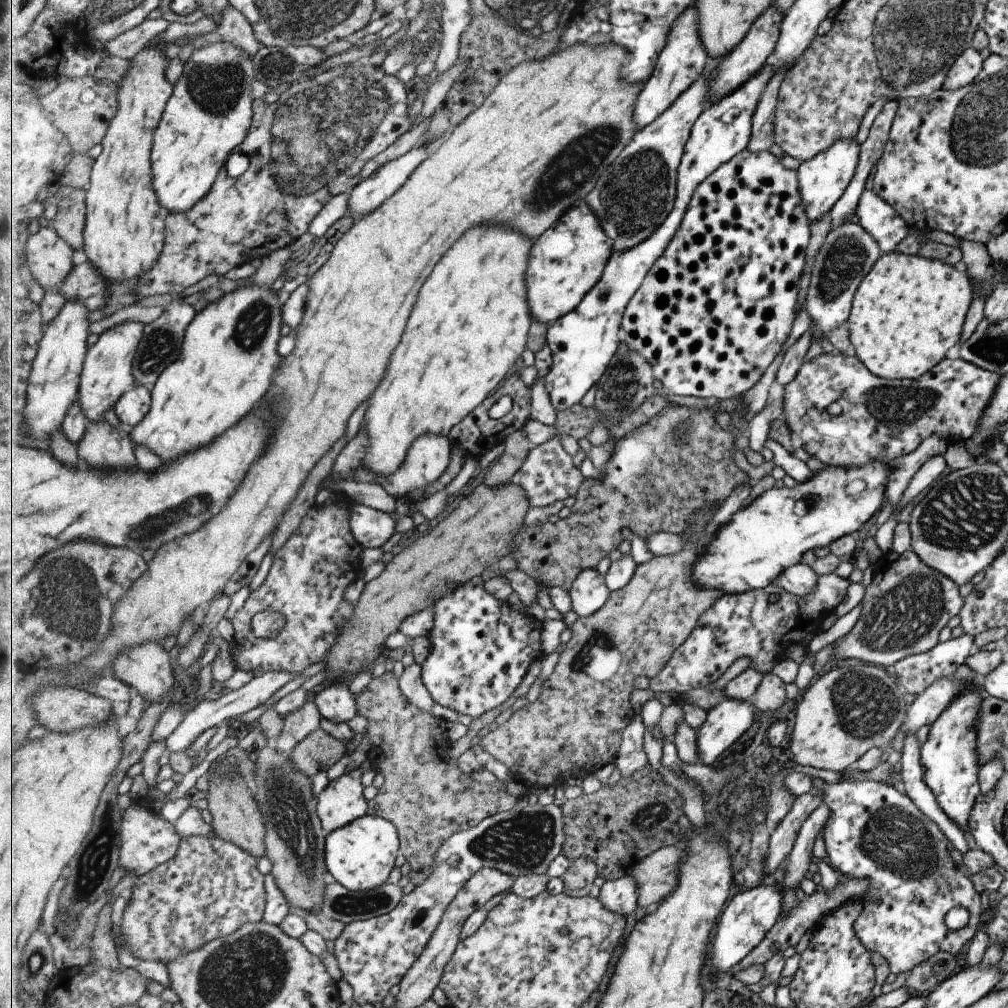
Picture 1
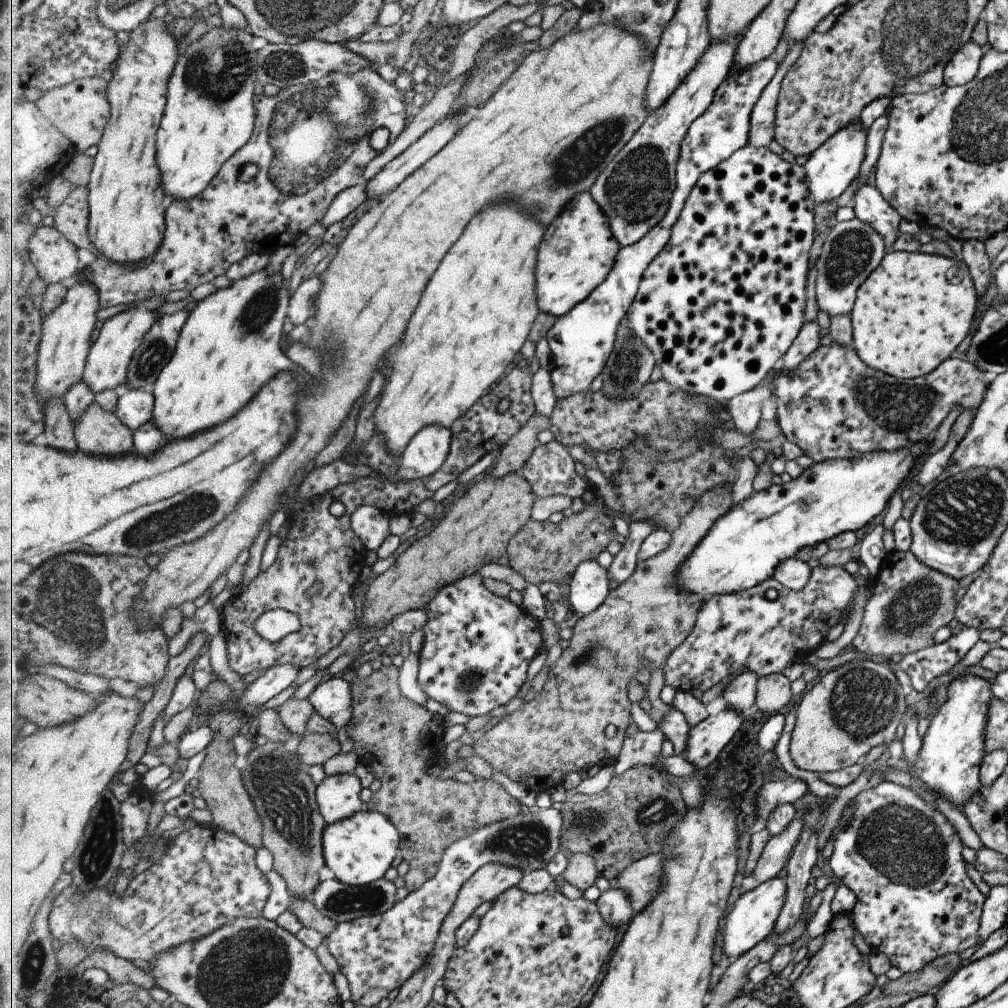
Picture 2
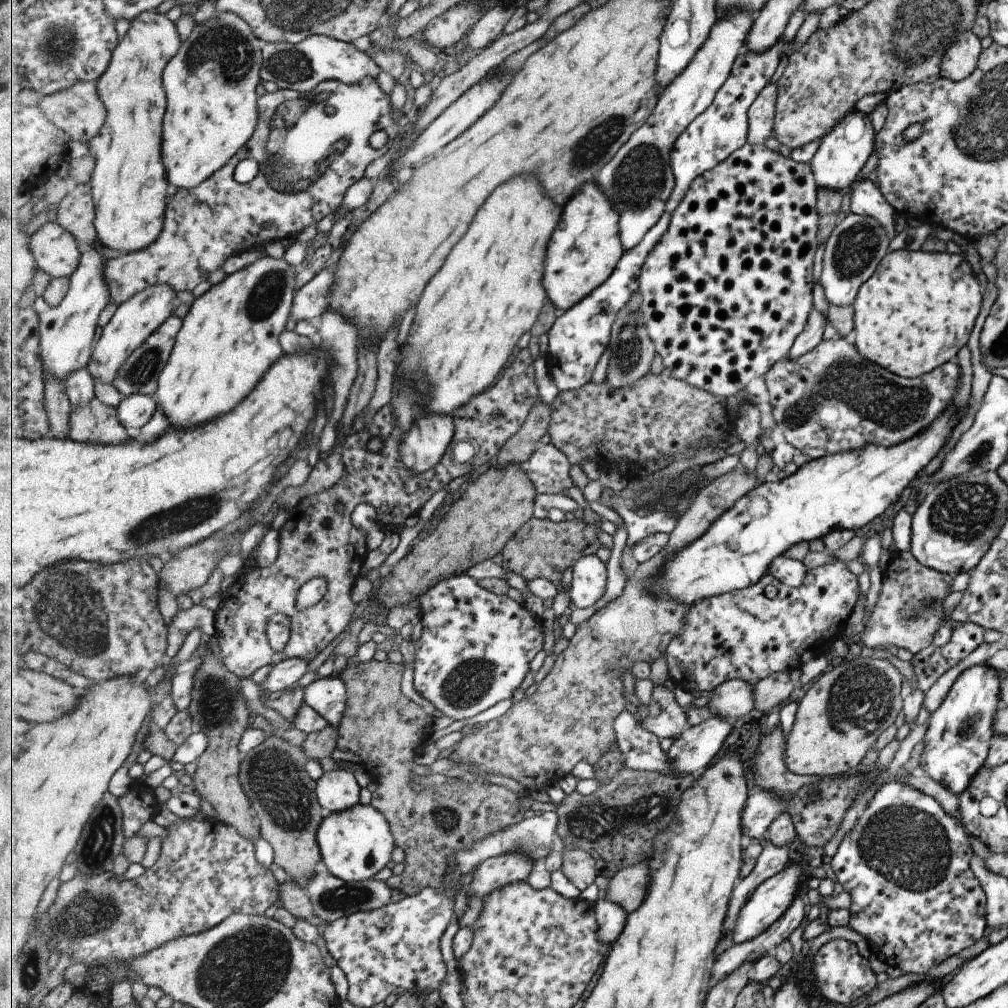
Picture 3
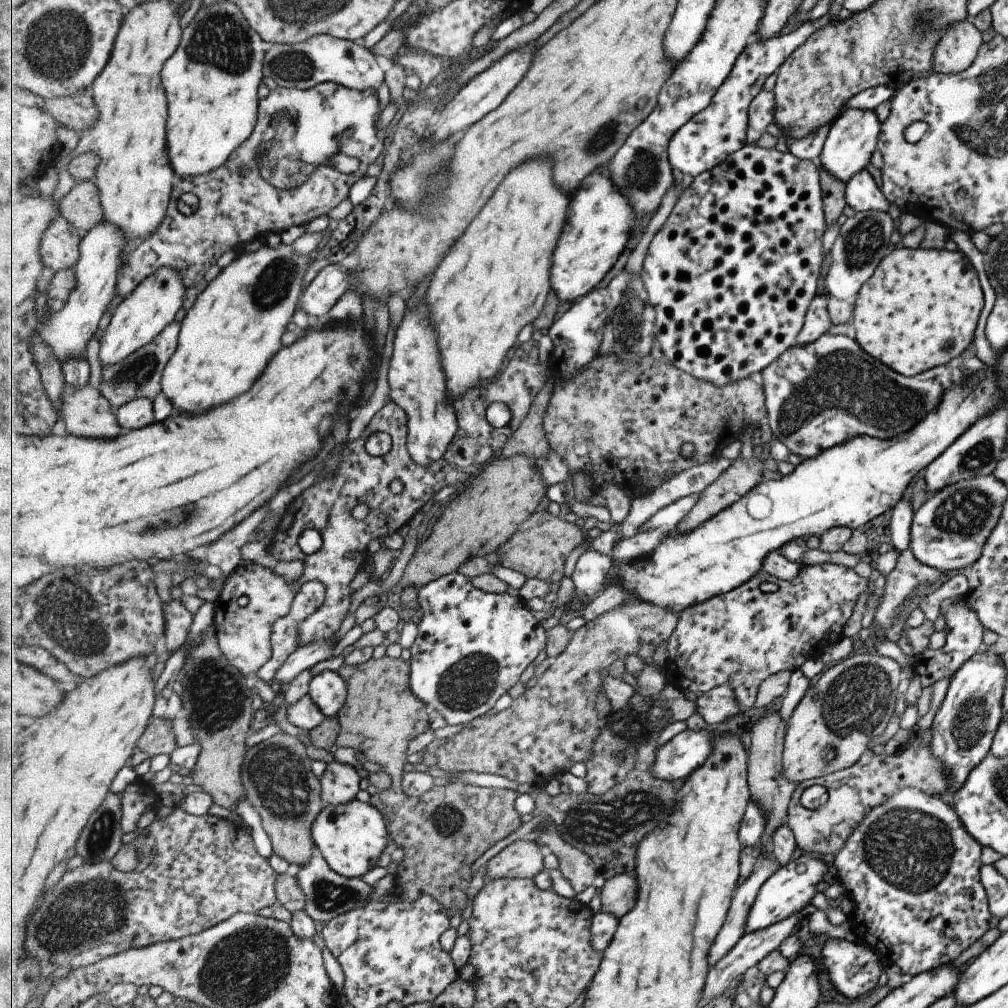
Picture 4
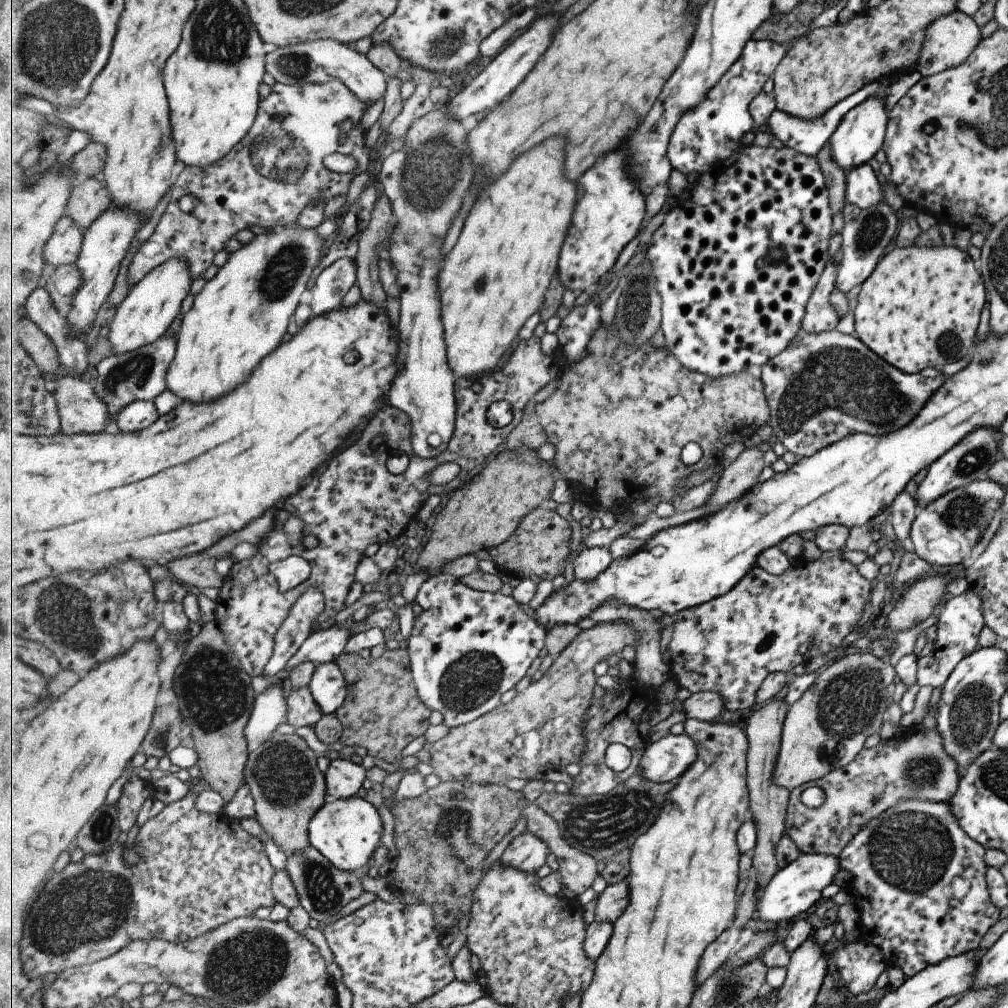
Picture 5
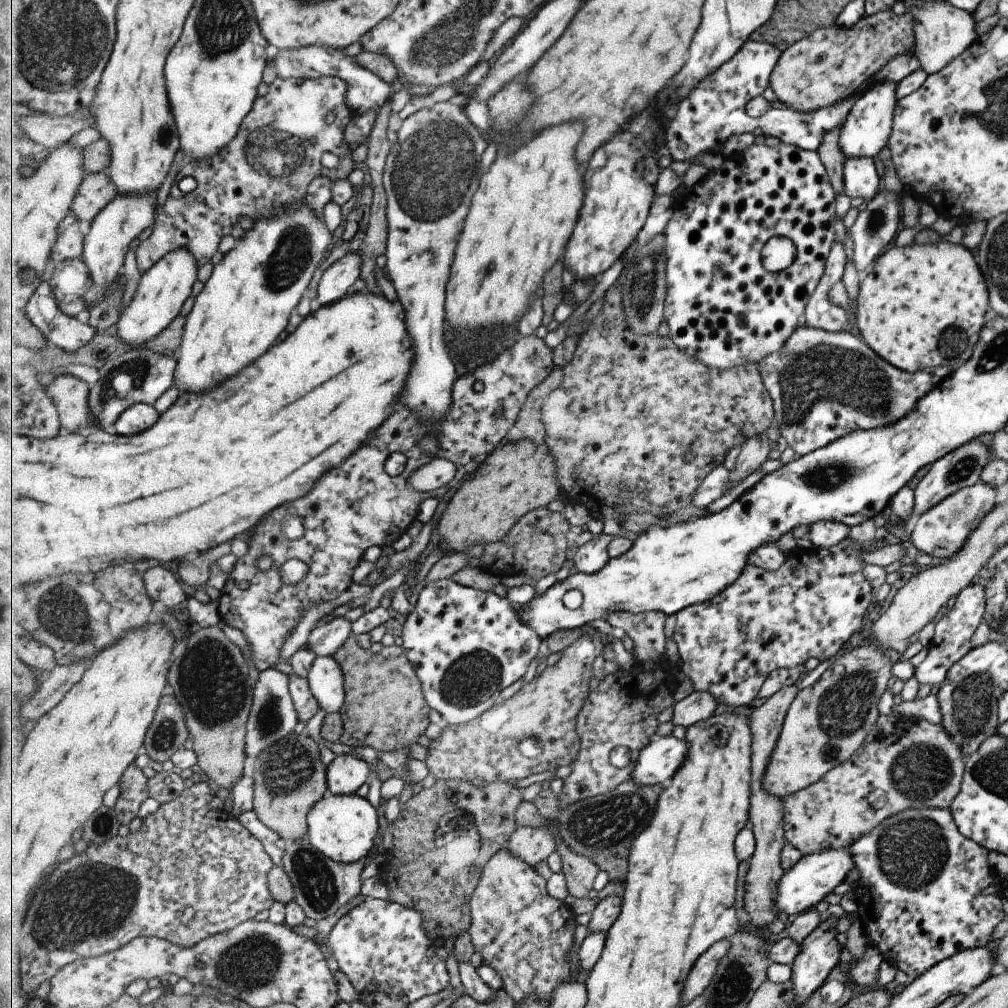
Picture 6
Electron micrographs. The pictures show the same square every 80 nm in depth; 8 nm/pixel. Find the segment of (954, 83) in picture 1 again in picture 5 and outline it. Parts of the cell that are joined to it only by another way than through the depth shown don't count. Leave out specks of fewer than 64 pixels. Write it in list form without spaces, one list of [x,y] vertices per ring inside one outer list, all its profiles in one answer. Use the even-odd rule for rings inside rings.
[[[953,11],[952,13],[937,17],[934,21],[924,26],[924,37],[913,70],[919,72],[922,77],[926,77],[952,66],[957,66],[971,54],[980,38],[979,27],[964,12]]]

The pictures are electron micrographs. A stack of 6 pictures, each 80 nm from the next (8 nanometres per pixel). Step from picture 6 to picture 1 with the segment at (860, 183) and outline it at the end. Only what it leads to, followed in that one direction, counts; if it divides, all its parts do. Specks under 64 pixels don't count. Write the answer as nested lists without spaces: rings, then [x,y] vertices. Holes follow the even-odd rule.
[[[864,190],[854,214],[865,234],[869,234],[869,238],[877,242],[879,250],[885,253],[897,251],[897,244],[907,236],[905,222],[872,190]]]

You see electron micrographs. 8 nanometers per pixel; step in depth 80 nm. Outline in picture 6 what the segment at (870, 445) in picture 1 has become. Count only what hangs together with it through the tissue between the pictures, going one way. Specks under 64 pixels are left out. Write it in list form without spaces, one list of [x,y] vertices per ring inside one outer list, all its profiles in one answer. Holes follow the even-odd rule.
[[[803,321],[779,350],[769,353],[757,365],[772,399],[773,435],[783,436],[799,457],[829,444],[845,433],[887,426],[903,418],[936,382],[929,370],[908,373],[891,366],[873,353],[860,337],[847,331],[821,330],[807,326]]]

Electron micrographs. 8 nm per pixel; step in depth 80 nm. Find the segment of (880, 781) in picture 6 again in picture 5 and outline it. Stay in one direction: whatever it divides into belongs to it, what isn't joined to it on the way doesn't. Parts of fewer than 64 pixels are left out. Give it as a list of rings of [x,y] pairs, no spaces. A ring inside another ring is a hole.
[[[923,726],[906,727],[902,733],[893,735],[888,741],[880,741],[870,748],[862,748],[853,760],[841,768],[833,769],[817,781],[811,782],[823,792],[823,802],[816,808],[808,808],[801,803],[799,794],[807,785],[801,785],[788,792],[784,816],[784,834],[796,843],[801,853],[838,854],[866,822],[879,816],[884,810],[904,799],[923,799],[932,803],[947,803],[958,787],[960,772],[956,762],[947,756],[939,733]]]

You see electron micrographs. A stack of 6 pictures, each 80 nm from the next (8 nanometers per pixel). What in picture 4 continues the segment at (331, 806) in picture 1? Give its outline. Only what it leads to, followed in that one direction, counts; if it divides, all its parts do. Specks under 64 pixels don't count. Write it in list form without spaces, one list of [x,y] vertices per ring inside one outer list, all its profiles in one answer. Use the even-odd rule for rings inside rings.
[[[332,761],[320,777],[321,798],[326,805],[337,806],[353,802],[361,790],[361,776],[351,764]]]

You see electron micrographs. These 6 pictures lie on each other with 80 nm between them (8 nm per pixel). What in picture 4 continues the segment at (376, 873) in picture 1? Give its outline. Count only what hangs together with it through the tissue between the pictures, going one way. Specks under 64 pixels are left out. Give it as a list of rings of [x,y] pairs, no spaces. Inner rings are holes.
[[[361,800],[337,806],[327,805],[313,823],[312,835],[317,848],[335,872],[357,878],[377,868],[390,838],[384,814],[373,803]]]

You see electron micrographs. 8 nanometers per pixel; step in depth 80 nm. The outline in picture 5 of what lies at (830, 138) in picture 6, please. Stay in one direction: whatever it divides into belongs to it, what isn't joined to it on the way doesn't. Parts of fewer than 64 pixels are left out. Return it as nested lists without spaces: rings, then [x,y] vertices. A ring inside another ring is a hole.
[[[829,140],[819,149],[815,158],[821,169],[821,174],[823,175],[824,183],[828,190],[831,212],[835,214],[841,210],[843,200],[845,199],[845,172],[838,167],[836,162],[833,162]]]

